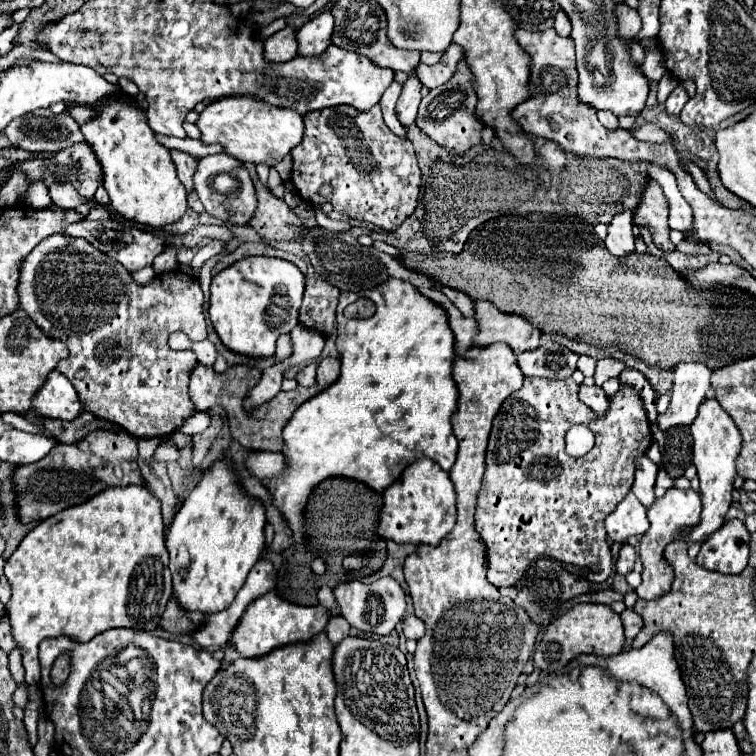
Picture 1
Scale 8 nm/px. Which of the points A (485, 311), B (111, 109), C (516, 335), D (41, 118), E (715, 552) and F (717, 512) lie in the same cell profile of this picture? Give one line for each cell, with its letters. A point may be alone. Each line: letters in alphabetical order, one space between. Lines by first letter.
A C
B
D
E
F

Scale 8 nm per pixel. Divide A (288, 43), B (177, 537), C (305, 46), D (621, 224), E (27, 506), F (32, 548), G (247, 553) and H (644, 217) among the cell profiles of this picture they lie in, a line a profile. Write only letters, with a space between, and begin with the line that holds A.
A
B G
C
D
E
F
H

